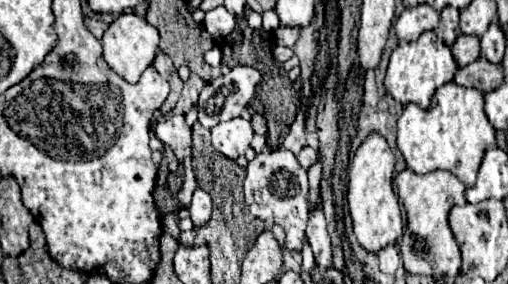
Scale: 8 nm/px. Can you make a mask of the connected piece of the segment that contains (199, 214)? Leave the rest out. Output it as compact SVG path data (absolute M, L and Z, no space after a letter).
M196 187L192 195L192 205L190 205L190 217L194 221L194 227L206 225L210 221L210 215L212 215L212 199L204 189Z

